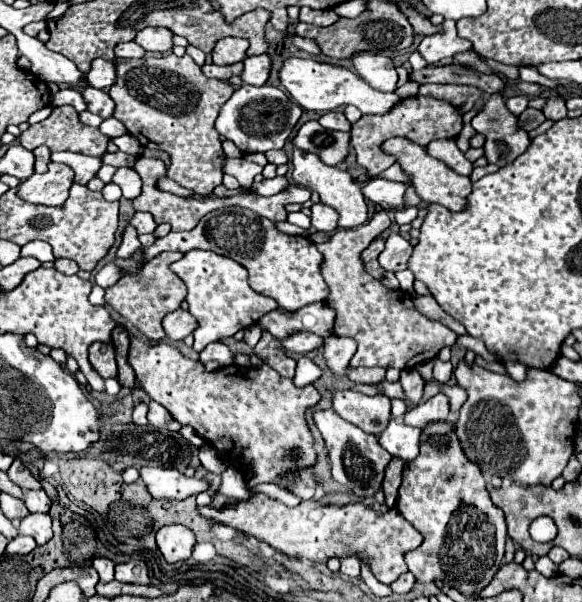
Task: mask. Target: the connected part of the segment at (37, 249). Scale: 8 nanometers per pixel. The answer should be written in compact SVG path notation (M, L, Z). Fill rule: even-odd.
M30 242L30 244L22 246L20 258L26 258L26 256L32 256L32 258L40 260L42 264L44 264L44 262L54 262L52 248L50 248L46 242Z

